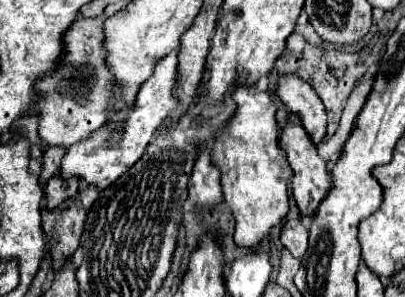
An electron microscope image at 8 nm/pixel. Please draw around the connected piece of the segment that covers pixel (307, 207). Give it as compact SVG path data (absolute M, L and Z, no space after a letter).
M289 115L289 119L291 119L291 123L287 123L287 127L283 129L281 145L283 145L283 151L287 153L287 161L289 161L291 169L293 169L291 195L295 199L297 207L299 207L299 215L301 217L307 217L307 219L313 219L315 217L315 211L319 209L319 203L325 199L325 195L333 187L333 175L327 169L327 163L323 161L323 157L319 157L315 145L307 137L305 129L297 123L297 117L295 115Z

